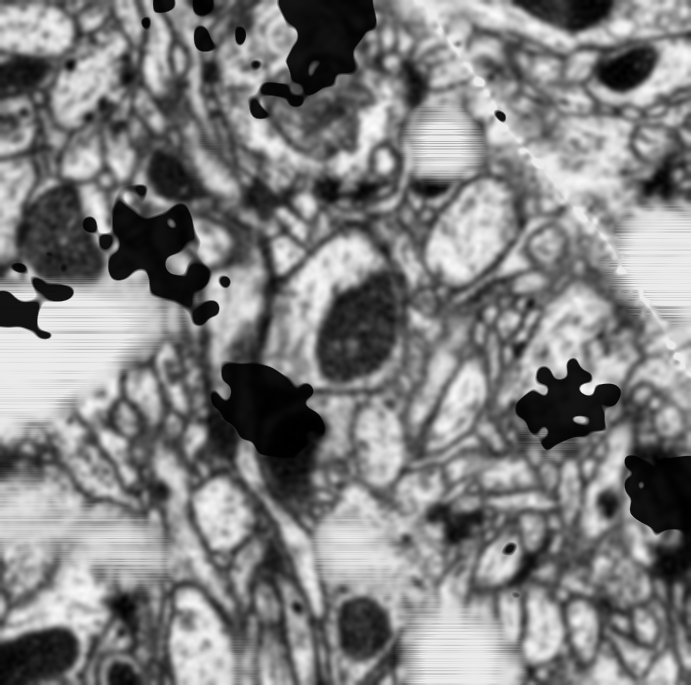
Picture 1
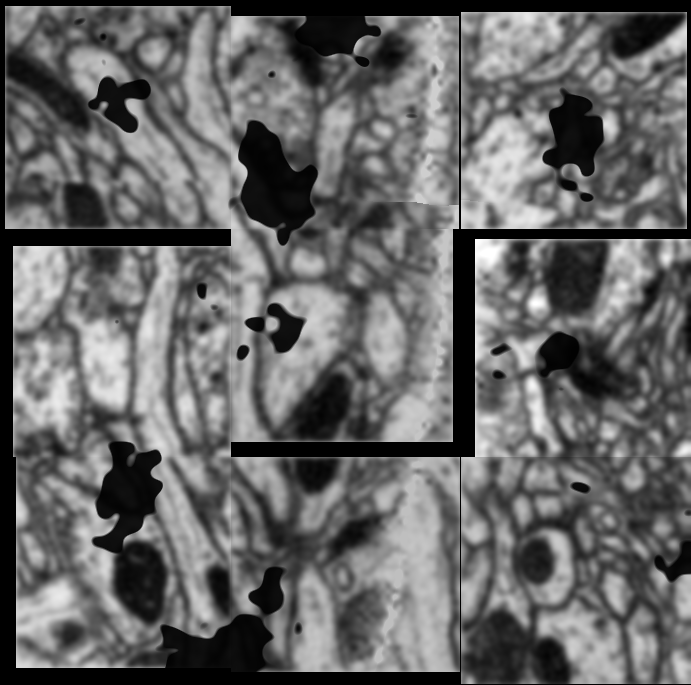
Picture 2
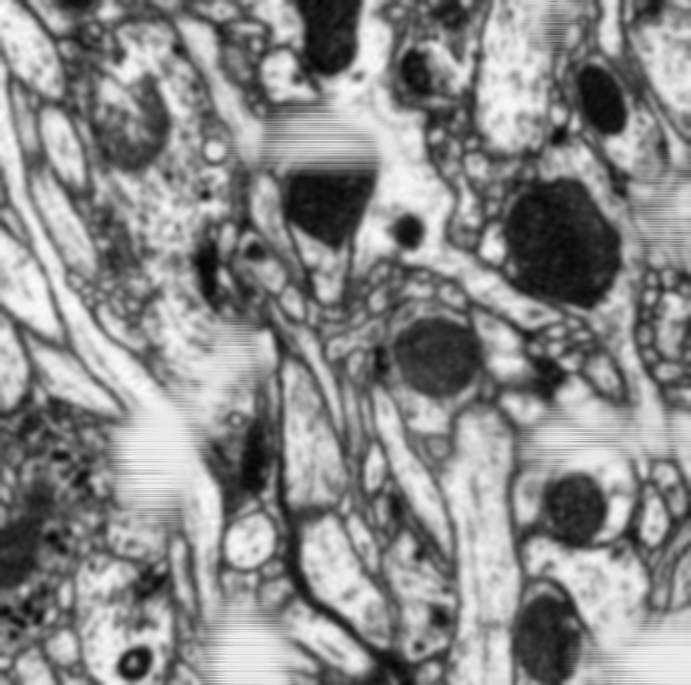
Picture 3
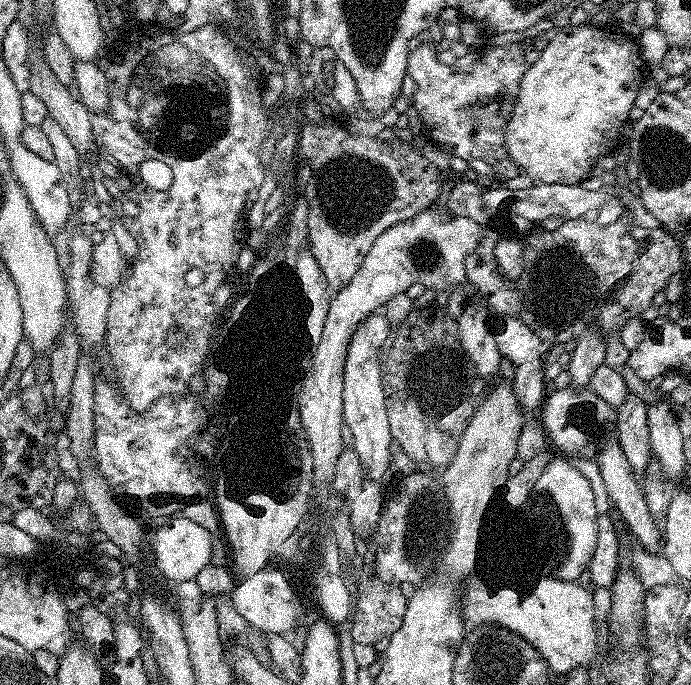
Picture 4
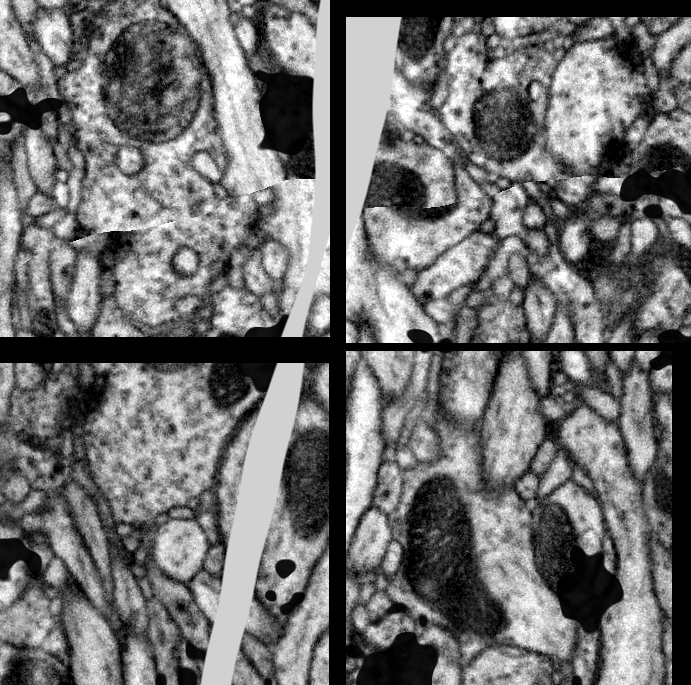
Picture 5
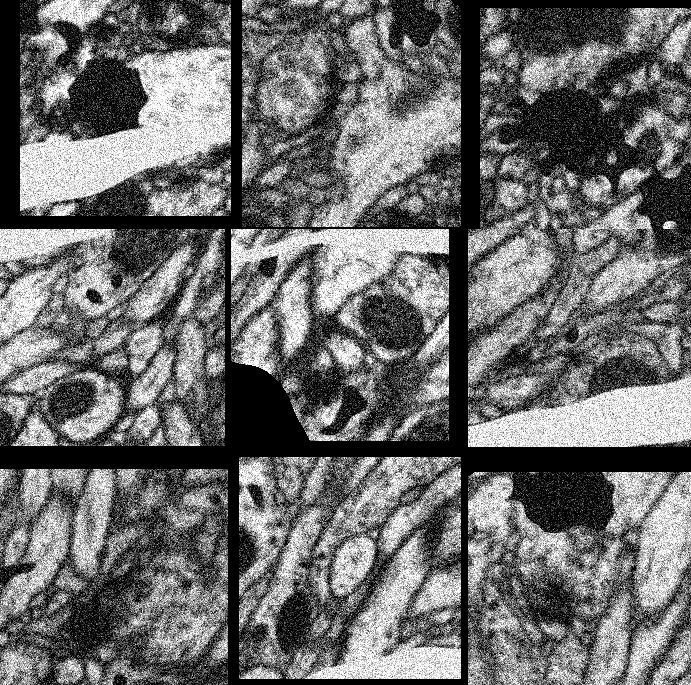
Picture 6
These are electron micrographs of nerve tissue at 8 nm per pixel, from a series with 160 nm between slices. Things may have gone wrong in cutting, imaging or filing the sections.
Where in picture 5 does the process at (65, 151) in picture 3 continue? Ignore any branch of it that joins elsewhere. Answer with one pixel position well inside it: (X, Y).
(53, 30)

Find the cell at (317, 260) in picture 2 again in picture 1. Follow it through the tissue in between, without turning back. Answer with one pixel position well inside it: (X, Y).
(286, 253)

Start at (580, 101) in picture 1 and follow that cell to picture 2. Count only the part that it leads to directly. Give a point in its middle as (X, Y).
(526, 21)

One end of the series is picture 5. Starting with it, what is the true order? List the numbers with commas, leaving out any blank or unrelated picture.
5, 4, 3, 6, 2, 1

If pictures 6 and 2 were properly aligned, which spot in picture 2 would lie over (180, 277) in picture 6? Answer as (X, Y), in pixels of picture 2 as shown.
(554, 414)

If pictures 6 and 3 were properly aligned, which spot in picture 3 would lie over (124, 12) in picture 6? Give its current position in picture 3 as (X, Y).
(422, 109)

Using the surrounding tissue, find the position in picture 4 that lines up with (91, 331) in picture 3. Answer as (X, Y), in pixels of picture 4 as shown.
(89, 279)

